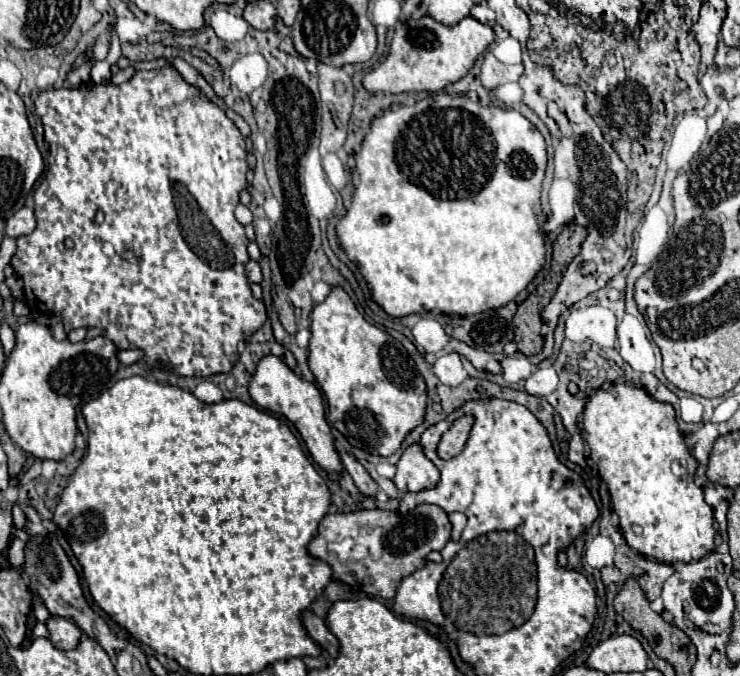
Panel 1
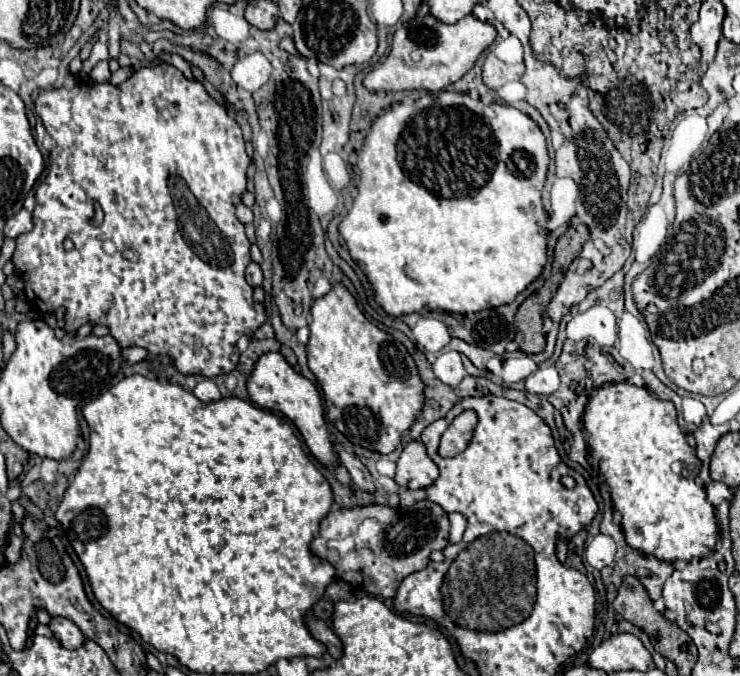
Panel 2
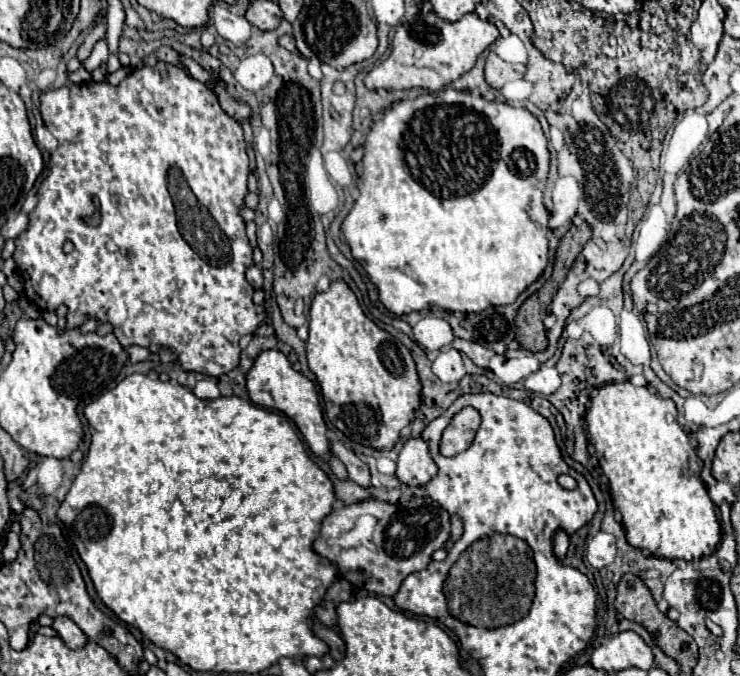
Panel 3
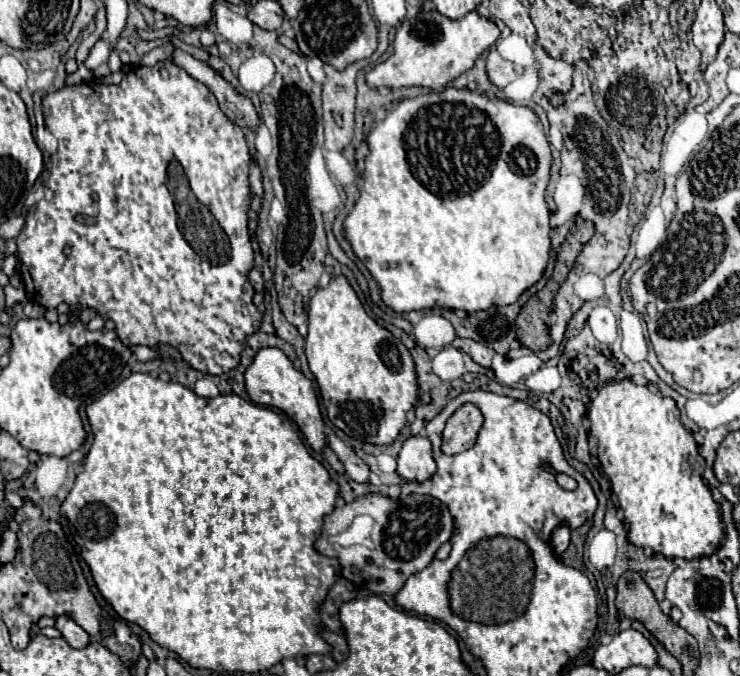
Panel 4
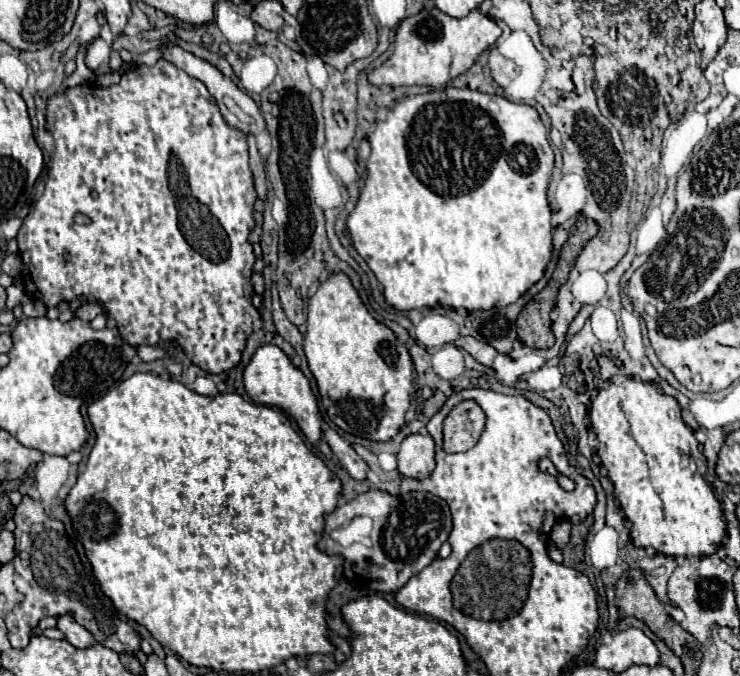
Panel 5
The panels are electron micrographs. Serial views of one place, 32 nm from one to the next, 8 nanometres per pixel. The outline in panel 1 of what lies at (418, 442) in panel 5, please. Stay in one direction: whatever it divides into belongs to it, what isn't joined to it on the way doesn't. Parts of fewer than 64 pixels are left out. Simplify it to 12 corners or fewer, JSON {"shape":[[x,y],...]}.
{"shape":[[418,444],[406,448],[394,484],[422,492],[440,482],[438,468]]}

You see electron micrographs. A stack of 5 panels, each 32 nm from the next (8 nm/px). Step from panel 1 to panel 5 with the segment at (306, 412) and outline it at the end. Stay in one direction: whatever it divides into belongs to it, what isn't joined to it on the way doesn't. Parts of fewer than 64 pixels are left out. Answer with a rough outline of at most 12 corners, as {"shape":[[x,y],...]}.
{"shape":[[278,346],[256,350],[244,386],[256,404],[296,420],[308,442],[322,440],[308,378]]}

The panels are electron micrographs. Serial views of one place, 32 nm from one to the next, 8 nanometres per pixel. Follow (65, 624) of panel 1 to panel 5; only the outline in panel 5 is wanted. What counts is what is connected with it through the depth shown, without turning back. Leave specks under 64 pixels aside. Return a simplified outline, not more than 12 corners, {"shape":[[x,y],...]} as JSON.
{"shape":[[58,616],[60,632],[74,648],[88,648],[94,638],[72,616]]}

